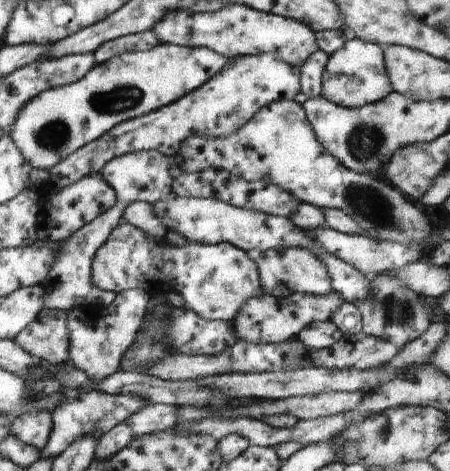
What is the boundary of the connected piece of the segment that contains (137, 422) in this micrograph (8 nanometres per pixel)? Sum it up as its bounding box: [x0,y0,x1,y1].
[124,402,177,438]

